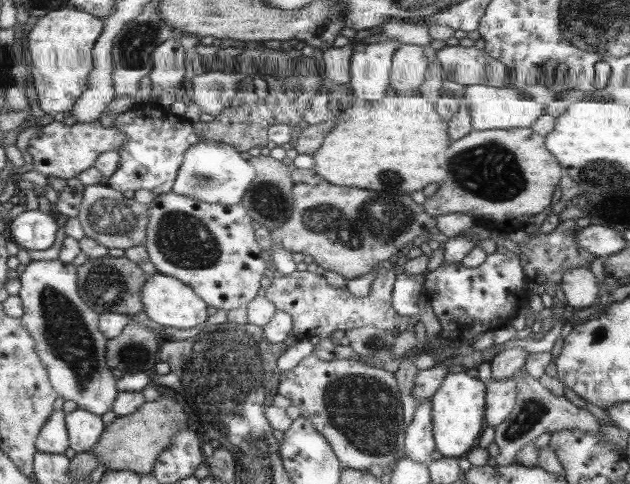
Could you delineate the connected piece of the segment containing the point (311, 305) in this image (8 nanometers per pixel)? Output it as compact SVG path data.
M389 265L383 266L377 270L375 278L371 281L369 292L361 298L353 296L344 287L335 289L331 287L322 275L317 275L308 271L297 271L295 269L289 276L285 276L280 272L273 272L273 279L271 284L263 289L263 295L267 300L274 304L276 310L282 310L291 316L292 327L289 335L294 336L297 340L309 339L311 336L329 337L335 330L347 331L353 328L363 326L374 326L381 330L391 331L397 328L399 332L410 330L416 323L416 317L402 317L399 316L392 307L392 288L394 285L395 276Z

